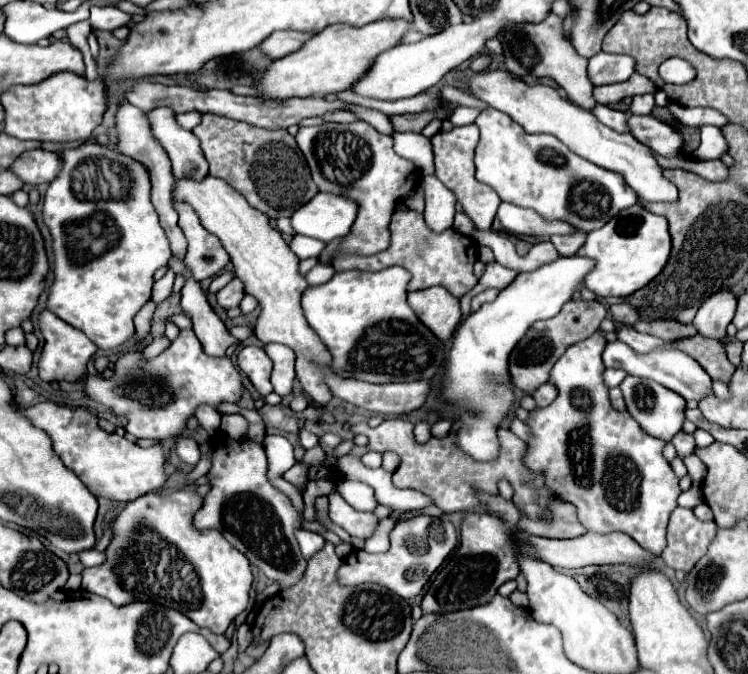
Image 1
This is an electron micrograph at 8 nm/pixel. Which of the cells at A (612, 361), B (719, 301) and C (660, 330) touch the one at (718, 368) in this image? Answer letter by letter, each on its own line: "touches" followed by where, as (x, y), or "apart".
A: touches (693, 359)
B: touches (709, 337)
C: touches (684, 337)

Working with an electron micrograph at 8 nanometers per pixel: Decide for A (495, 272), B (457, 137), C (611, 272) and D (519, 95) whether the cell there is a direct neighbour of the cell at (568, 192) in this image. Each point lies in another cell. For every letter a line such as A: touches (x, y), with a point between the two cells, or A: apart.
A: apart
B: touches (474, 166)
C: touches (612, 217)
D: touches (569, 149)

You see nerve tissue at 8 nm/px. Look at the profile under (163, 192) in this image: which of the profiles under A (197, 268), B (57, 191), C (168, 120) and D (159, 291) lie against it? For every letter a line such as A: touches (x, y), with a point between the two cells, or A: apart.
A: touches (181, 231)
B: touches (150, 195)
C: touches (161, 145)
D: touches (173, 262)

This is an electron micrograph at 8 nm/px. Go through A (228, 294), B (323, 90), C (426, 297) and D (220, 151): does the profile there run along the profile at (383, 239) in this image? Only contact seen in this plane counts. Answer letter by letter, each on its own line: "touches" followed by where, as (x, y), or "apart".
A: apart
B: apart
C: apart
D: touches (307, 163)

